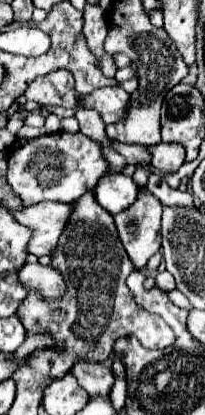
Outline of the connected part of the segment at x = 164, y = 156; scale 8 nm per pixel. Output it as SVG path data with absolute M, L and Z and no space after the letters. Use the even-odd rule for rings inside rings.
M161 142L157 146L149 146L153 156L153 166L165 172L175 172L185 162L185 148L177 142Z

